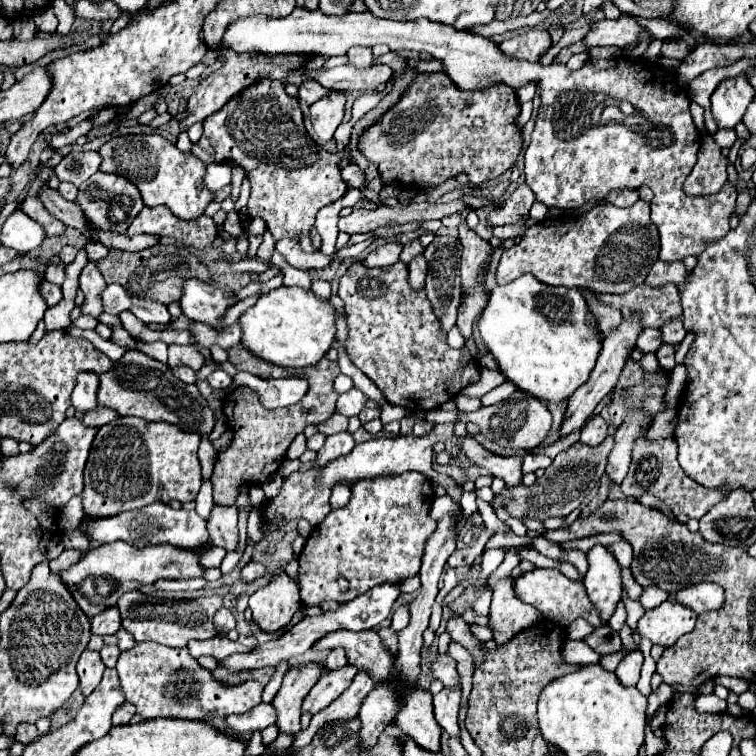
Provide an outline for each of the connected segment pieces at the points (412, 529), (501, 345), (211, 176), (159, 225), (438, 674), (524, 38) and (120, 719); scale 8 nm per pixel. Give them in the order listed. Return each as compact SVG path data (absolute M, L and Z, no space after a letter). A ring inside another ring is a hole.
M401 473L399 477L375 477L357 481L351 487L351 499L343 509L333 509L307 537L307 543L299 555L299 589L303 605L319 605L323 601L347 603L367 589L387 583L415 577L421 567L423 547L429 535L437 529L437 523L429 519L429 507L435 499L431 483L421 473ZM337 577L349 581L347 591L337 585Z
M523 275L509 285L497 285L493 289L491 301L479 321L479 331L487 349L499 361L501 371L521 391L527 391L545 403L567 403L571 393L575 393L575 389L579 389L589 379L601 353L599 331L597 327L587 325L587 313L589 309L581 289L549 287L531 275Z
M211 163L207 167L207 175L205 175L205 183L211 191L219 191L225 185L231 183L231 167L225 163Z
M161 205L161 207L145 207L133 219L133 223L127 229L127 235L137 235L137 233L175 239L189 249L207 249L217 237L217 227L213 219L207 215L199 219L183 221Z
M437 655L431 665L433 677L443 681L445 687L455 687L459 683L459 673L455 669L455 661L449 655Z
M531 29L531 33L511 37L511 39L503 41L499 47L503 53L507 53L511 57L537 63L539 55L551 47L551 37L545 29Z
M125 703L125 705L123 705L123 707L119 707L119 709L117 709L117 713L113 715L113 725L117 727L117 725L127 725L127 723L131 723L133 715L135 715L135 705Z

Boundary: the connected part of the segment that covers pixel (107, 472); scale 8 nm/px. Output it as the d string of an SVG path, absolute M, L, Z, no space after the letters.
M119 417L103 425L85 465L83 511L91 517L113 517L155 501L195 501L203 483L197 459L199 441L197 433L185 433L175 425L137 417Z

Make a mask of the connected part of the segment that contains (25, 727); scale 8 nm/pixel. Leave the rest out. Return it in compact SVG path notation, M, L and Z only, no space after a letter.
M20 724L14 735L14 739L23 743L24 745L29 744L39 737L38 730L33 724Z

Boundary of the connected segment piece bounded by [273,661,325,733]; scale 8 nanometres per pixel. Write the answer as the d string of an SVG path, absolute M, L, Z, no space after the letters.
M309 661L301 667L291 667L285 673L283 685L273 697L273 707L277 709L277 727L281 733L299 733L303 697L307 697L315 681L319 681L323 669L323 661Z

